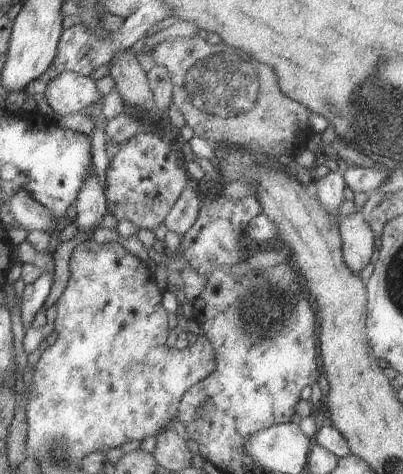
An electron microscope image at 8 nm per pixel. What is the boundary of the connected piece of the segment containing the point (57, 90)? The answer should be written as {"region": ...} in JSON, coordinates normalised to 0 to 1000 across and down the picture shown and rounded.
{"region":[[[159,152],[124,169],[112,205],[129,230],[129,245],[151,245],[208,234],[256,198],[243,192],[228,162]]]}

